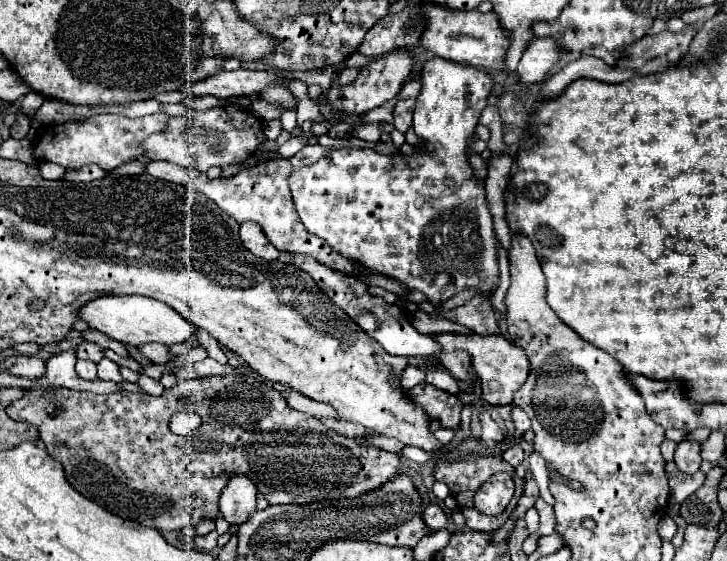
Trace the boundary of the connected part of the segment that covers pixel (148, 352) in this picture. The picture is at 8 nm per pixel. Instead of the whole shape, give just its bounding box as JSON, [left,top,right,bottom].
[138,344,170,364]

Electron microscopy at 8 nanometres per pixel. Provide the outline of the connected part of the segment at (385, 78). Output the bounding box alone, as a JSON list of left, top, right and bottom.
[328,48,412,114]

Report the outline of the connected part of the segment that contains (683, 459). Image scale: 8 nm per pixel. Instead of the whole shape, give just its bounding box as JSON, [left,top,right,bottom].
[674,440,702,476]

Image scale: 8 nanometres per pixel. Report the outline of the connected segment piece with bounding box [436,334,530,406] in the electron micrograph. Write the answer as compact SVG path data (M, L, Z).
M436 334L436 340L442 344L442 352L466 350L472 356L472 366L482 380L482 400L494 406L510 404L514 392L522 386L526 376L530 374L530 360L526 360L526 352L518 348L504 336L460 336L460 334Z

